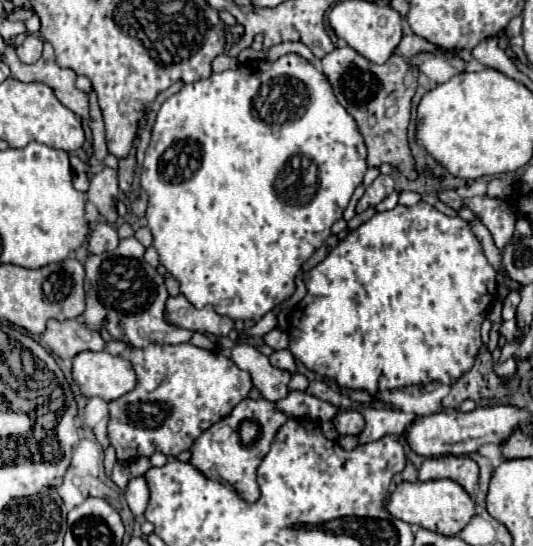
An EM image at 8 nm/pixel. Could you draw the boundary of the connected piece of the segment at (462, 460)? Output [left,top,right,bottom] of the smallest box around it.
[419,455,479,495]

